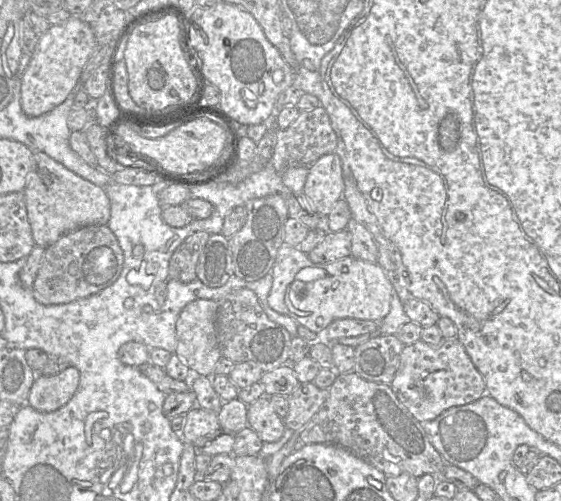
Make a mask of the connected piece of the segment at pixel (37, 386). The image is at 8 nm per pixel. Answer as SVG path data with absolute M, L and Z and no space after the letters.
M69 366L52 376L36 374L28 394L27 404L40 412L54 412L69 402L79 382L80 372L74 366Z

